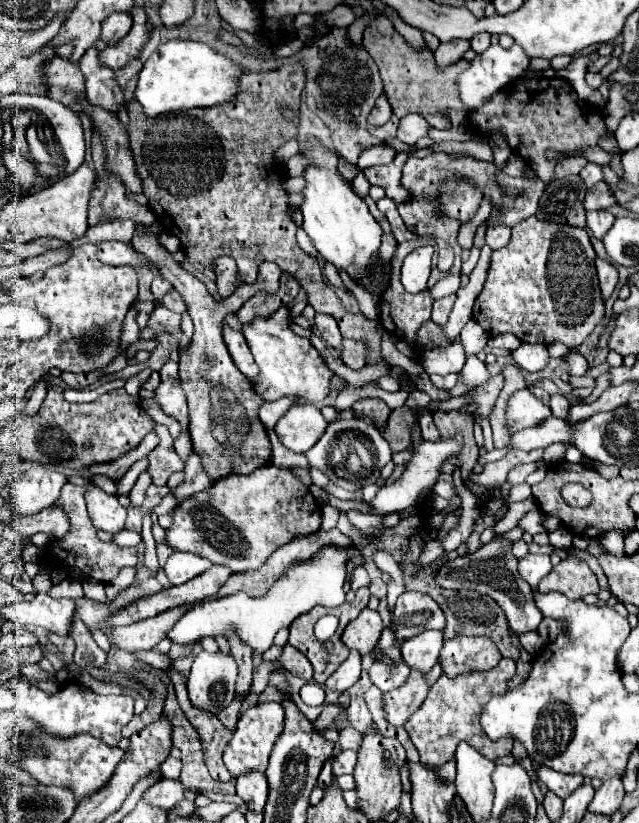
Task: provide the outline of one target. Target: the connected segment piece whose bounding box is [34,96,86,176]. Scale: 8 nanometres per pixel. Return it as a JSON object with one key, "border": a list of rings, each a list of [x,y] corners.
{"border":[[[34,96],[34,110],[44,114],[46,120],[50,122],[50,126],[56,134],[56,140],[60,142],[62,152],[66,156],[64,174],[68,176],[84,162],[84,150],[86,150],[84,130],[82,130],[78,114],[74,110],[66,108],[64,104],[54,102],[46,96]]]}

